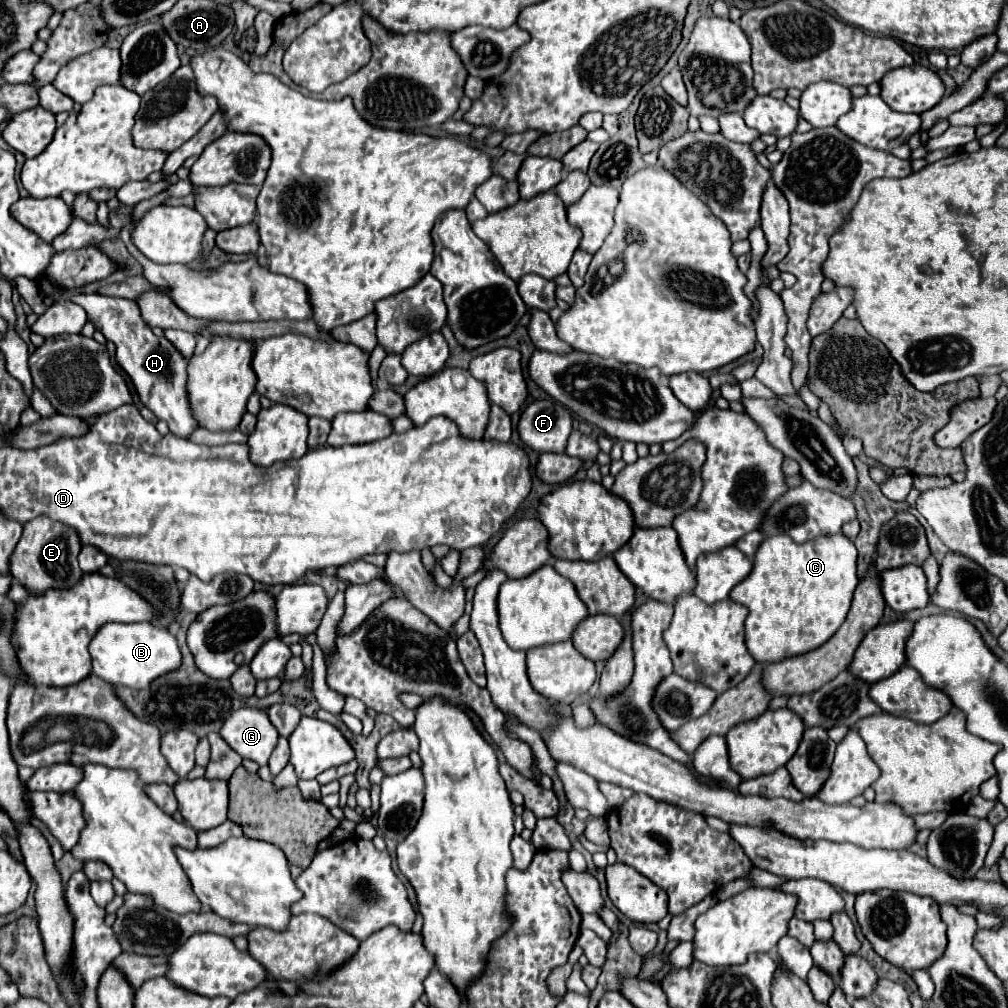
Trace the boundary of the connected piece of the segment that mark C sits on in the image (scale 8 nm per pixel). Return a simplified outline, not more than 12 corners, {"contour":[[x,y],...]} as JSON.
{"contour":[[835,534],[771,536],[729,596],[769,664],[825,644],[857,584]]}

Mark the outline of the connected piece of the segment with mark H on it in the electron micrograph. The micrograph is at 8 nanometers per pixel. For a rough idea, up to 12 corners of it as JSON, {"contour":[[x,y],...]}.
{"contour":[[75,294],[69,302],[115,344],[141,404],[173,434],[197,428],[187,360],[157,338],[133,300]]}

